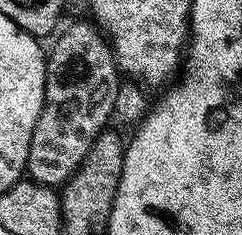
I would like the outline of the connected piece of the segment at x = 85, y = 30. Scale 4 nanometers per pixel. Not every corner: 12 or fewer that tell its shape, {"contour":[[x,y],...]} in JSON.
{"contour":[[93,22],[49,48],[25,174],[58,189],[111,122],[120,72]]}

